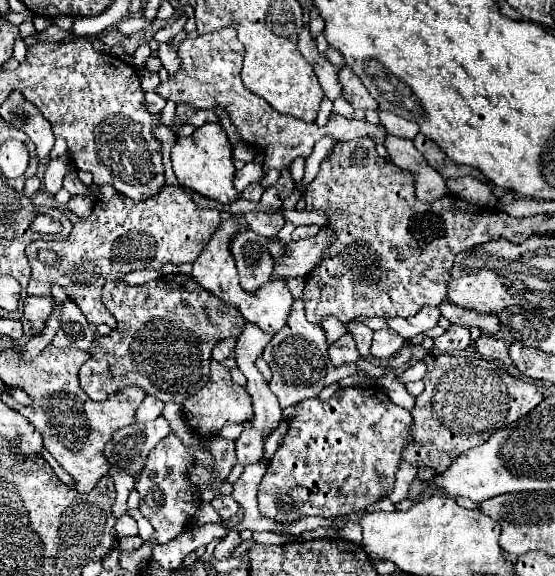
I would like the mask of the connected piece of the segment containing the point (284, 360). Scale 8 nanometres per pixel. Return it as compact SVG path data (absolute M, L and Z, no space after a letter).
M305 277L287 279L287 287L295 299L293 311L289 315L285 329L281 329L281 333L277 333L263 349L263 359L267 361L267 365L273 373L269 387L279 397L279 403L283 409L289 405L295 405L303 399L317 397L323 391L323 387L331 385L333 381L339 381L341 377L355 375L359 371L357 363L345 363L341 367L331 365L329 355L327 355L327 337L325 337L323 327L309 323L305 313L303 313L301 297L303 297L303 289L305 289Z

